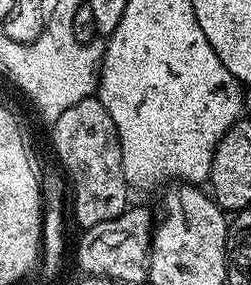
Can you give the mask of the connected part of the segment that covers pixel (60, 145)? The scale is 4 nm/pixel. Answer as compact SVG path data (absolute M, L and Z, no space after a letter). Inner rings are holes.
M96 96L77 101L75 107L67 107L63 115L51 122L51 129L53 149L58 157L56 160L71 182L72 220L74 217L81 224L80 228L86 230L113 220L124 212L131 201L131 189L126 185L123 175L121 144L115 119L107 115L107 107L103 107Z

